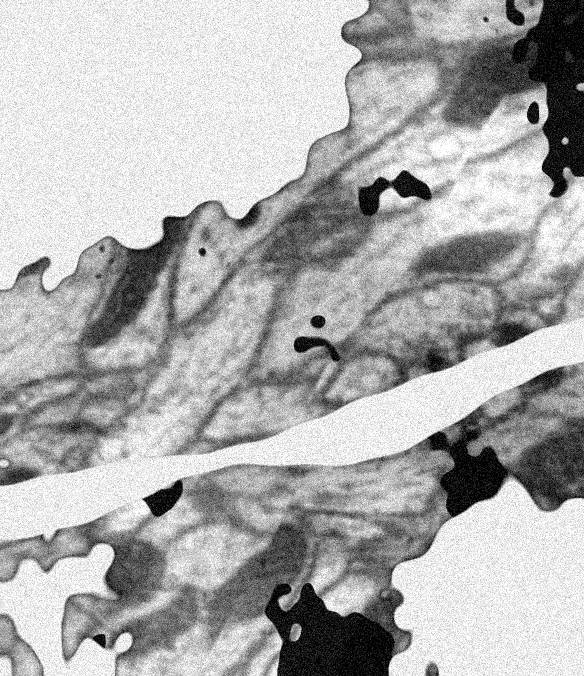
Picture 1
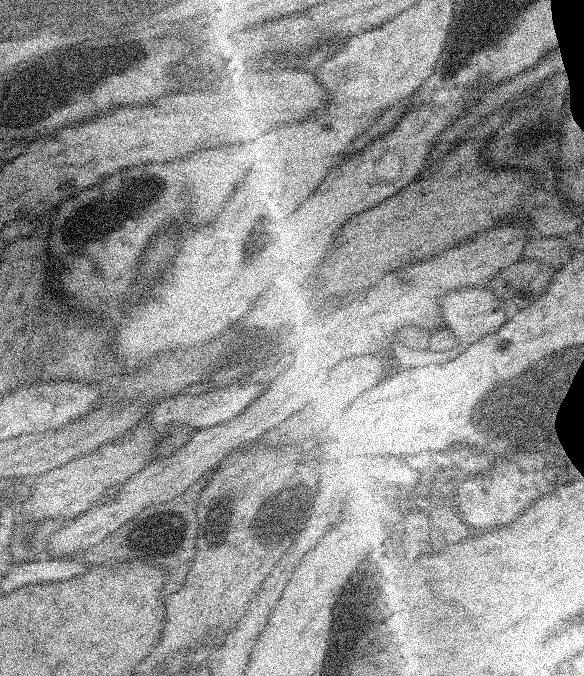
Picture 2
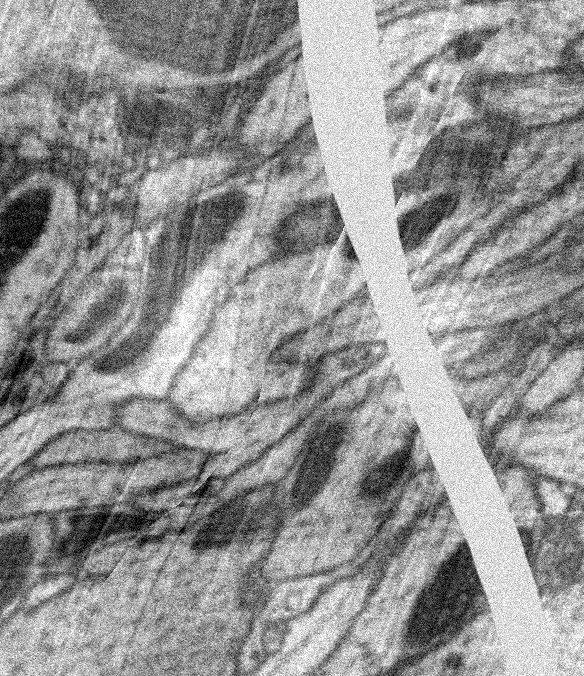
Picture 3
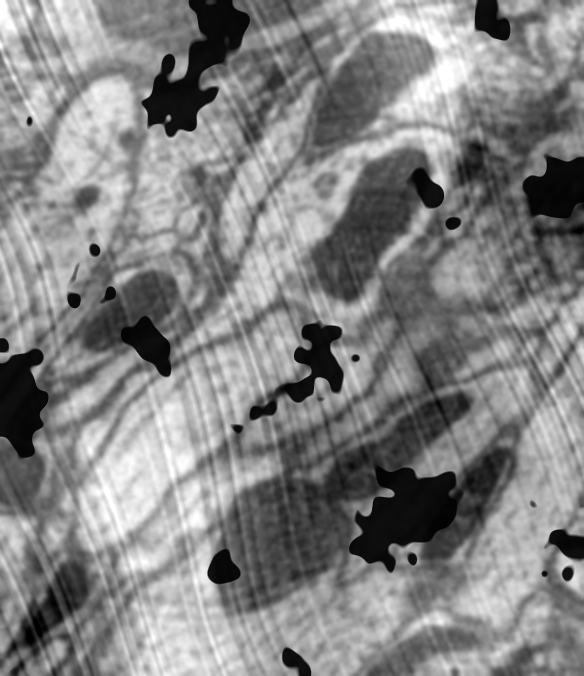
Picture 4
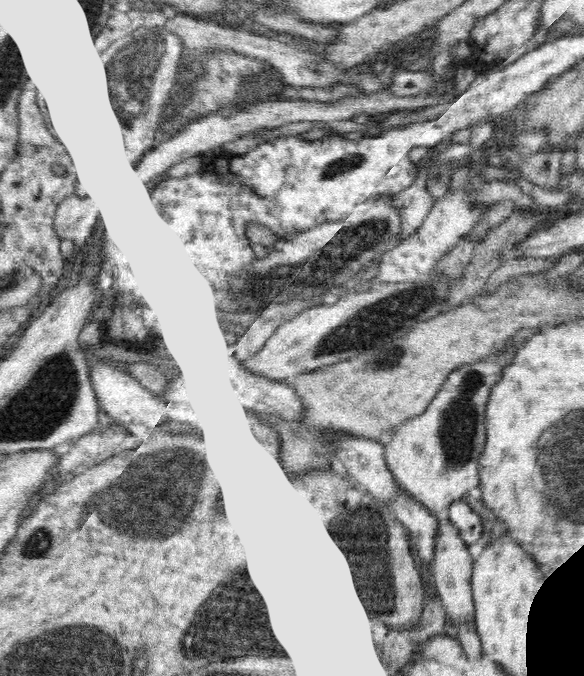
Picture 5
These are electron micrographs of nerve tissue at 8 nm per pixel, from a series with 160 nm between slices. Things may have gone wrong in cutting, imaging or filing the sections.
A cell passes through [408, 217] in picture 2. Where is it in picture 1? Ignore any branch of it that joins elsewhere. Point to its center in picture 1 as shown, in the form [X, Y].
[471, 231]

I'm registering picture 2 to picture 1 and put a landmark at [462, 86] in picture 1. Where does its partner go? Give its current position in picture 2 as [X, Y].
[447, 30]

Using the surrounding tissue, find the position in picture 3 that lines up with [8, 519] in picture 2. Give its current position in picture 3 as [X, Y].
[75, 511]

